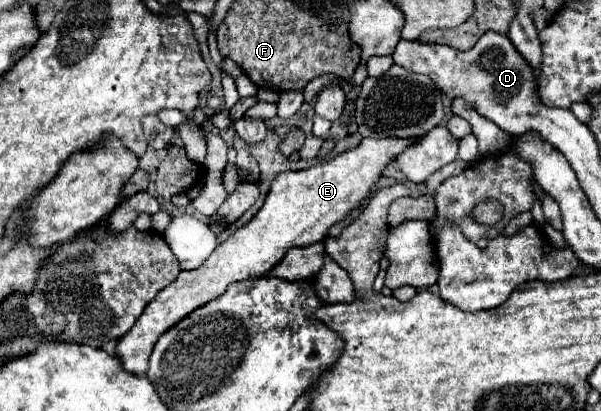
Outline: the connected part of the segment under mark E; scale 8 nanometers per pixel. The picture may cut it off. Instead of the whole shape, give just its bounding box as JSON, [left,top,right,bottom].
[115,139,419,375]

